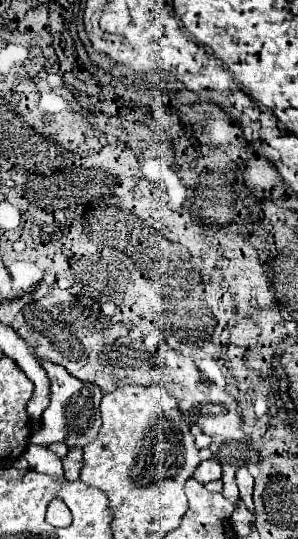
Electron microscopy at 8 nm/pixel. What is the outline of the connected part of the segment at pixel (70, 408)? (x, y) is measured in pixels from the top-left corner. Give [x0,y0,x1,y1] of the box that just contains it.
[27,360,103,448]

